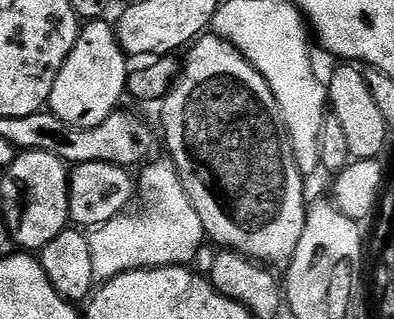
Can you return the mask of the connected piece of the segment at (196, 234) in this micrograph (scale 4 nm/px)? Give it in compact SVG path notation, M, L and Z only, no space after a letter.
M163 160L151 162L151 165L153 164L152 181L156 184L156 205L142 210L141 213L129 212L127 215L116 217L105 225L95 226L87 234L90 243L90 256L94 263L94 279L98 283L112 281L123 273L131 272L132 269L164 269L168 265L191 266L193 264L191 261L195 259L200 244L205 244L204 228L182 187L180 176L176 174L171 160Z

